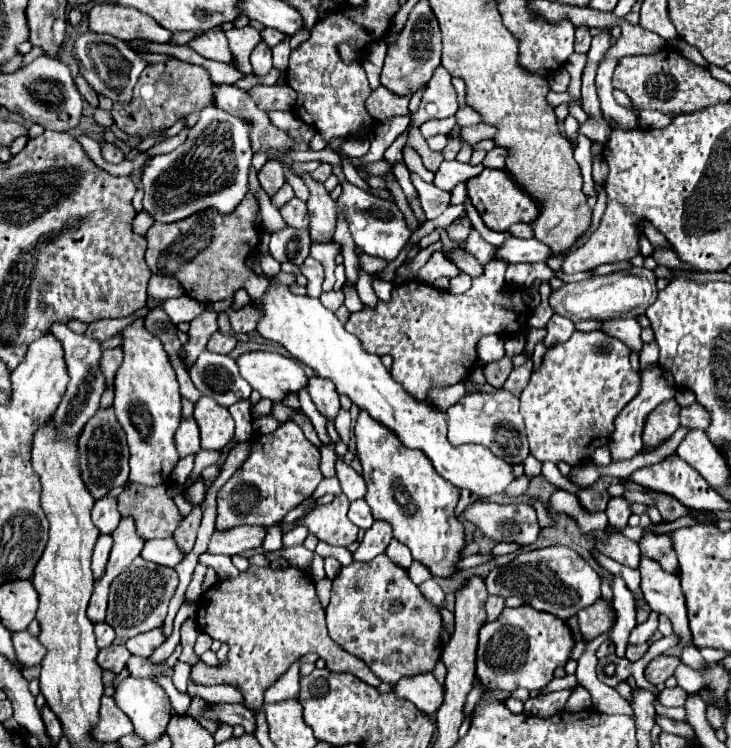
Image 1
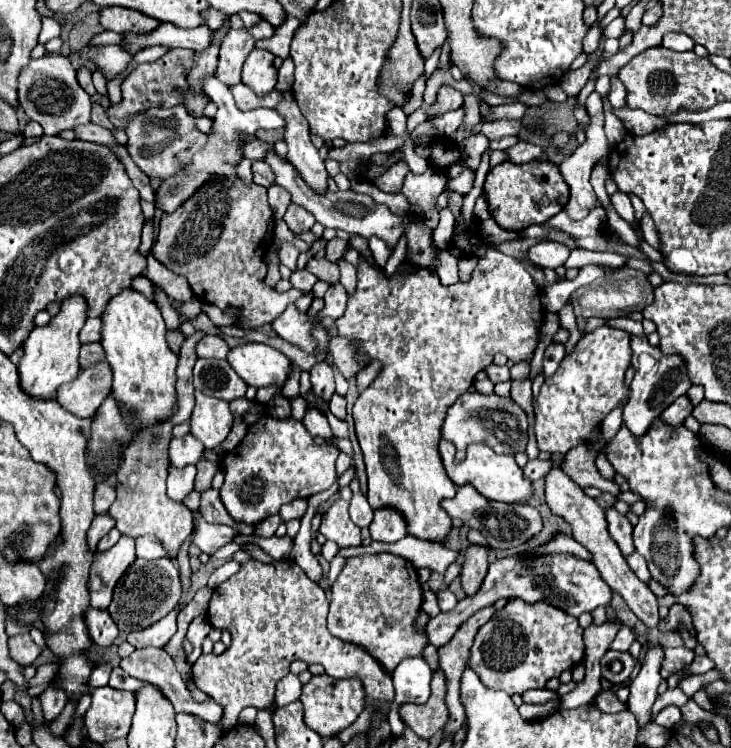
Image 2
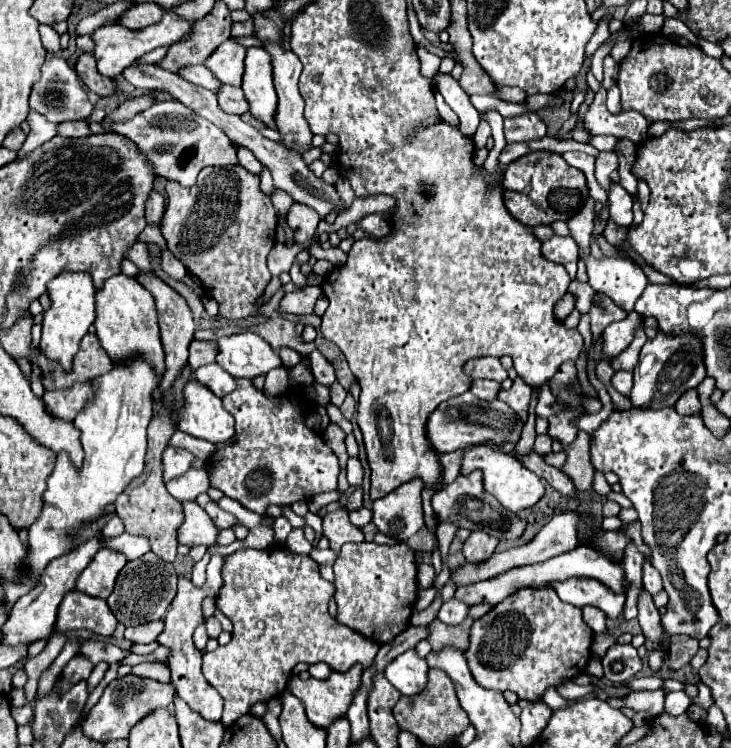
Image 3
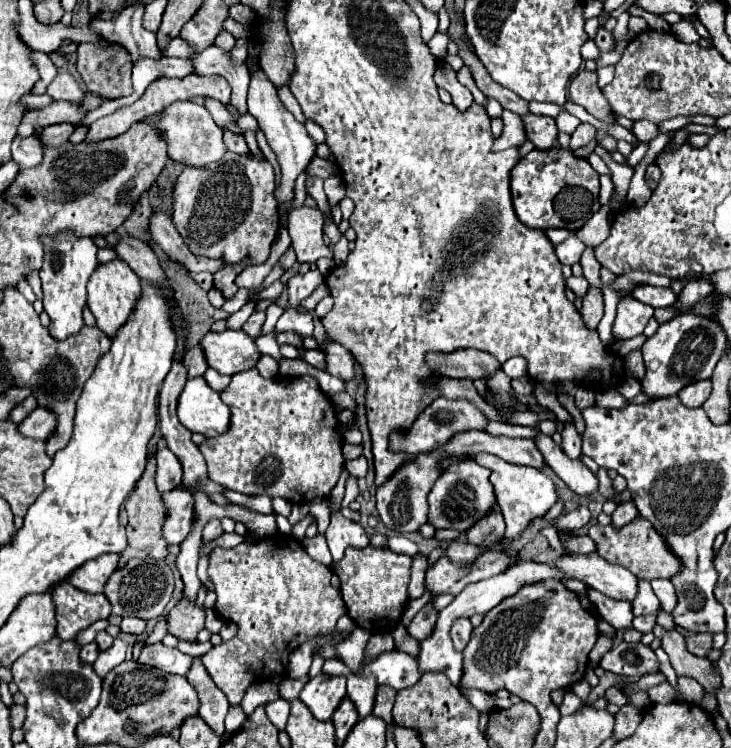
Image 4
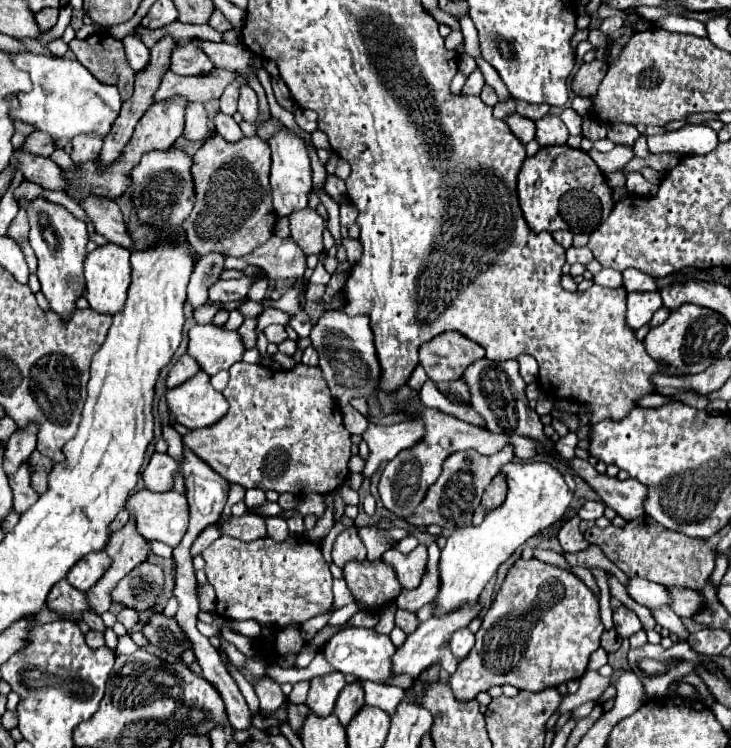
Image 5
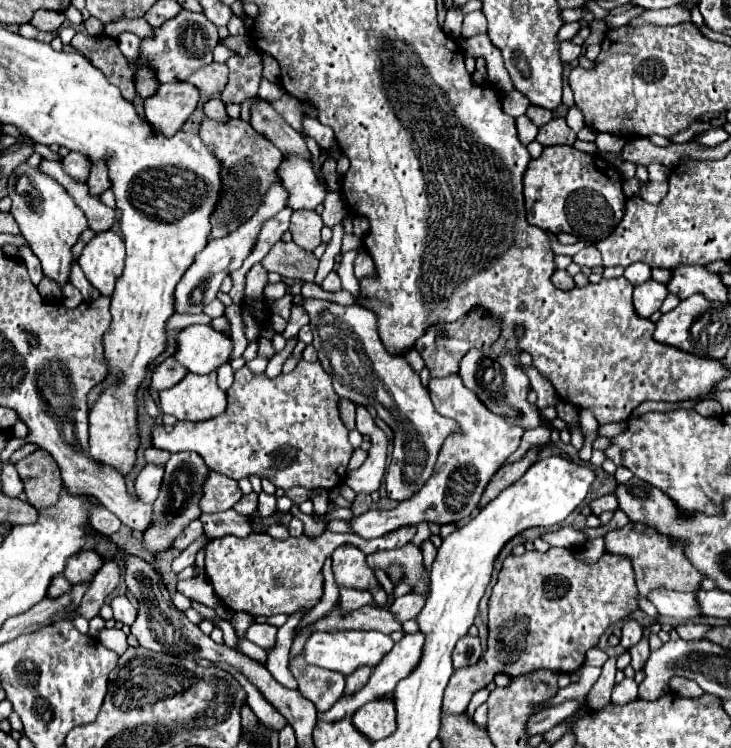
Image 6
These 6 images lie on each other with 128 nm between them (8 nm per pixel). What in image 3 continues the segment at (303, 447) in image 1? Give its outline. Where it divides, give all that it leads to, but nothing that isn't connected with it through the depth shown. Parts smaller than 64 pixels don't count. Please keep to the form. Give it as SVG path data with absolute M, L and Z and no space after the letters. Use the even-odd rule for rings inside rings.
M236 380L236 384L236 392L224 396L222 402L236 420L238 442L218 448L210 456L210 484L214 488L220 488L224 496L256 514L264 514L270 504L288 506L300 500L308 502L320 492L334 490L336 480L342 492L348 490L346 470L340 471L338 456L324 444L320 434L304 426L306 416L314 408L312 402L304 396L300 400L290 396L268 398L252 386L252 380Z

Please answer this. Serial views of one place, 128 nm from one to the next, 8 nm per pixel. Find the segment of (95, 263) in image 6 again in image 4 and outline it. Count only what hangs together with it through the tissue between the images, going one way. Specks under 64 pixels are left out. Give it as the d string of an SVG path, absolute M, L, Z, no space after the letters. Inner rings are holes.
M122 260L100 264L88 282L88 308L92 310L92 314L96 318L96 326L108 338L114 338L118 328L122 328L126 324L126 320L134 312L134 306L140 296L142 296L140 278Z

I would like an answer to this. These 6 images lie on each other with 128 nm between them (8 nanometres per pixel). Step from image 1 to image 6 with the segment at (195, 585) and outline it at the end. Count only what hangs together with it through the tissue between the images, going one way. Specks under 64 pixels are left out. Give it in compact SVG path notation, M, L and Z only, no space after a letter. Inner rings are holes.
M116 596L110 606L114 610L114 620L118 620L118 622L122 622L126 626L134 624L134 620L136 620L136 608L132 606L132 602L126 596Z

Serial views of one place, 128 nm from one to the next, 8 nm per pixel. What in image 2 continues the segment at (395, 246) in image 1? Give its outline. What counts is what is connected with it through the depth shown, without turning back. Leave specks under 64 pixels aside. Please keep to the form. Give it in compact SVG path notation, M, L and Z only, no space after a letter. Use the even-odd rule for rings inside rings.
M270 152L266 156L266 162L272 166L272 170L276 172L276 182L286 188L290 194L292 194L292 202L304 206L308 212L314 214L316 222L320 222L322 226L326 228L338 228L338 230L344 230L348 234L358 234L362 238L370 238L370 236L376 236L380 240L384 240L392 250L398 242L398 238L402 236L402 232L406 230L408 226L408 218L406 216L396 216L390 212L388 206L384 204L376 204L370 196L366 194L356 194L352 190L346 190L346 192L326 192L324 196L316 196L312 192L312 188L308 188L302 180L302 176L296 172L296 168L290 164L290 162L284 162L278 158L276 152Z

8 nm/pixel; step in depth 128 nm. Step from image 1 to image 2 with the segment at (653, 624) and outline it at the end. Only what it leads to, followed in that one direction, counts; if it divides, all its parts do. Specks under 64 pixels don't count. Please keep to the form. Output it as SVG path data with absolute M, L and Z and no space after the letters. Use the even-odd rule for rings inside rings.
M622 626L616 634L616 638L610 642L610 650L628 650L632 646L632 642L640 642L646 644L648 642L648 632L644 634L636 634L634 630L630 630L628 626Z

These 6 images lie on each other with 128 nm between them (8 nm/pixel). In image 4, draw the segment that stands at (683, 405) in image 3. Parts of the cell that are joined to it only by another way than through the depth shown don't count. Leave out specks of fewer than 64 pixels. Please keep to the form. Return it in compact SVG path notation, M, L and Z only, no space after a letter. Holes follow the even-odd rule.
M702 380L702 382L696 382L696 384L690 384L688 388L682 388L680 390L680 402L682 404L686 404L686 406L690 406L690 408L700 408L704 402L706 402L706 398L710 396L710 390L712 390L712 384L710 384L710 380Z

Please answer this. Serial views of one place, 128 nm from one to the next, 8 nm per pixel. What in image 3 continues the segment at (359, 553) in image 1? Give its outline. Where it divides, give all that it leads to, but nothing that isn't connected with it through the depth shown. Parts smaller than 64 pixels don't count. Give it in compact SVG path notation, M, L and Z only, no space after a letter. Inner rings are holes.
M412 480L390 492L388 496L374 502L374 526L378 532L406 542L412 534L416 534L424 526L424 512L422 512L422 482Z

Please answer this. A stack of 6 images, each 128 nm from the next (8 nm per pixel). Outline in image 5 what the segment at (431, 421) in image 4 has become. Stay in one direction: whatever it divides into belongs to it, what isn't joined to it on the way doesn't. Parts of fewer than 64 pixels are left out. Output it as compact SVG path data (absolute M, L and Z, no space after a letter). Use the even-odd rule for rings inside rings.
M420 418L408 420L394 426L376 426L370 424L364 440L370 446L370 458L364 466L364 476L370 478L382 460L392 460L406 448L416 446L424 438L424 422Z

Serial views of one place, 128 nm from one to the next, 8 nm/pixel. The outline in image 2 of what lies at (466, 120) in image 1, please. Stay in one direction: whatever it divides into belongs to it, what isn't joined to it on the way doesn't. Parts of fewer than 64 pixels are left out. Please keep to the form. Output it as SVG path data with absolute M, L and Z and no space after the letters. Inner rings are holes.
M504 104L504 106L496 106L496 108L490 108L490 114L488 114L488 120L494 120L494 118L516 118L516 120L522 120L522 116L526 114L526 106L524 104Z

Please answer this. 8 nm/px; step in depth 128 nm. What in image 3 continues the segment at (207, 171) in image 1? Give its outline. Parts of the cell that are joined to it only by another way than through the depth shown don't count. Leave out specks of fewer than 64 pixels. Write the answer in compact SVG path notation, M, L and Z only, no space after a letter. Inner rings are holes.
M188 66L188 68L182 68L178 74L182 78L188 78L192 84L198 84L198 86L202 86L202 88L214 92L214 94L218 94L218 90L222 86L220 80L204 66Z

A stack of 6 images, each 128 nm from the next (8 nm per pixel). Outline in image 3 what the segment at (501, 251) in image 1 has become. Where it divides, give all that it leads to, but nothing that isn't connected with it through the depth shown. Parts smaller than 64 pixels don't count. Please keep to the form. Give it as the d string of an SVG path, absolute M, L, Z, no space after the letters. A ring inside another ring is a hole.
M552 236L552 238L542 242L542 256L550 262L556 262L556 264L564 266L568 262L578 260L578 246L570 236L568 238Z

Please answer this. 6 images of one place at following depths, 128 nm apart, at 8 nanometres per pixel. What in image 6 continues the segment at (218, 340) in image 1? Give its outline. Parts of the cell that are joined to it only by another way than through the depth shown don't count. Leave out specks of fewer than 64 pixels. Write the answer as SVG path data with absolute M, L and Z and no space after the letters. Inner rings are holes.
M168 358L168 360L164 360L156 370L154 370L154 374L152 374L152 388L154 390L168 390L168 388L172 388L174 384L178 384L184 376L188 374L188 370L182 366L182 364L178 364L176 360L172 360L172 358Z

